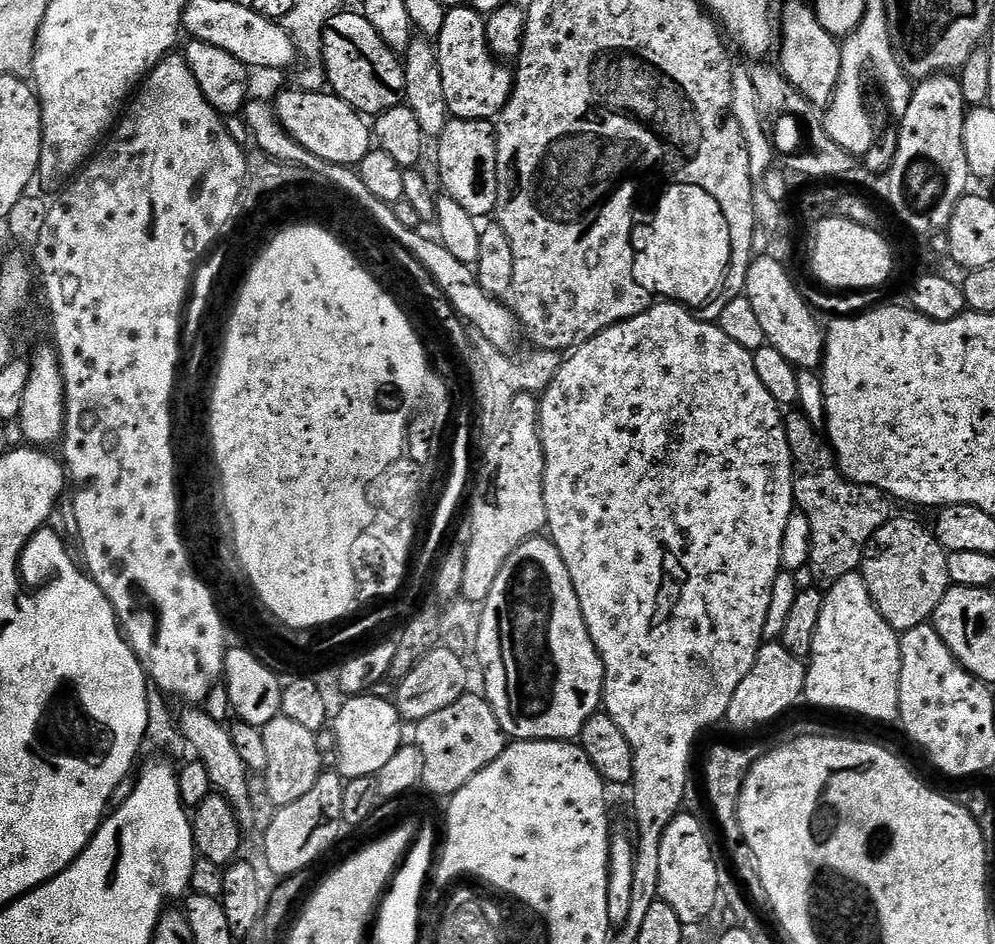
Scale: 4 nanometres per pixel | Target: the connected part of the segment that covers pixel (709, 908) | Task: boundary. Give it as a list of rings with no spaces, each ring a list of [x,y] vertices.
[[[699,815],[676,816],[674,822],[666,826],[666,834],[662,834],[662,851],[658,853],[659,899],[674,910],[684,926],[702,923],[712,911],[711,916],[717,911],[722,900],[722,873],[712,861],[712,844],[708,841],[700,820]]]

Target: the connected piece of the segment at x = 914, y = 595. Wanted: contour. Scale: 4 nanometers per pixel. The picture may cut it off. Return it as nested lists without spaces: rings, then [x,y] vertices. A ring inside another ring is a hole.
[[[898,516],[889,518],[876,532],[874,547],[864,558],[862,575],[866,590],[884,621],[897,634],[903,634],[931,621],[938,602],[948,592],[950,581],[948,553],[937,542],[933,529]]]

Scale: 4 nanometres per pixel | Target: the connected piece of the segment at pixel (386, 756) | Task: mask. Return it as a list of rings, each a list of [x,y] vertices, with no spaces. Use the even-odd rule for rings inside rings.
[[[371,694],[354,696],[343,701],[340,713],[334,716],[334,731],[337,738],[336,754],[339,760],[338,771],[345,781],[356,778],[376,777],[398,754],[405,739],[401,716],[391,699]]]

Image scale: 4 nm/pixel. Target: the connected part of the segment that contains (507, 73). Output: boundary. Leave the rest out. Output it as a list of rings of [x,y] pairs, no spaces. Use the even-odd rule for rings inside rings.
[[[471,6],[450,8],[446,14],[446,22],[442,22],[442,34],[435,37],[434,40],[437,61],[441,66],[446,106],[449,113],[458,120],[492,120],[500,115],[512,93],[513,69],[492,55],[486,42],[484,22],[485,17],[481,13],[475,12]]]

